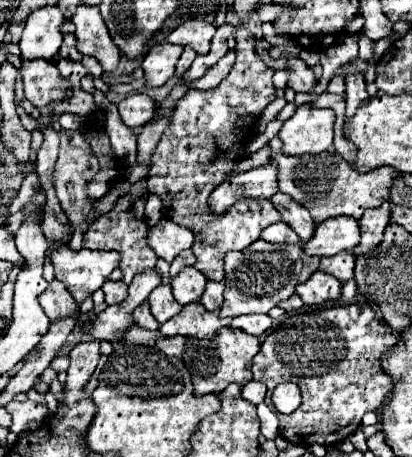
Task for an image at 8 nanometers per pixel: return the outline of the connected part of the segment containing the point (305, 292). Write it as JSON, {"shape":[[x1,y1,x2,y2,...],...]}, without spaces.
{"shape":[[320,270,314,272,310,280,306,280,296,288,296,294,304,300,306,306,318,306,328,300,338,300,340,292,342,292,342,282]]}

